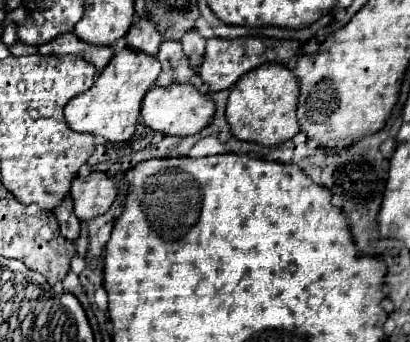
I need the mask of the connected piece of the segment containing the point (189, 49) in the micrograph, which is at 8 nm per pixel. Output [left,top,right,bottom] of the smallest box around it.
[182,28,206,70]

